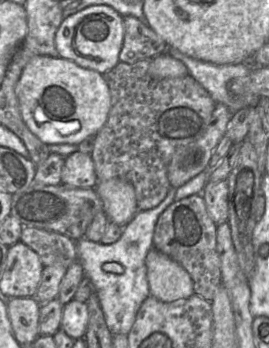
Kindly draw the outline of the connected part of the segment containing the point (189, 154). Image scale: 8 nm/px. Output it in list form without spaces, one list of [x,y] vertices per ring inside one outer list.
[[[216,104],[205,133],[192,143],[179,148],[168,165],[171,188],[179,188],[200,172],[209,170],[211,156],[226,134],[232,113],[224,104]]]

